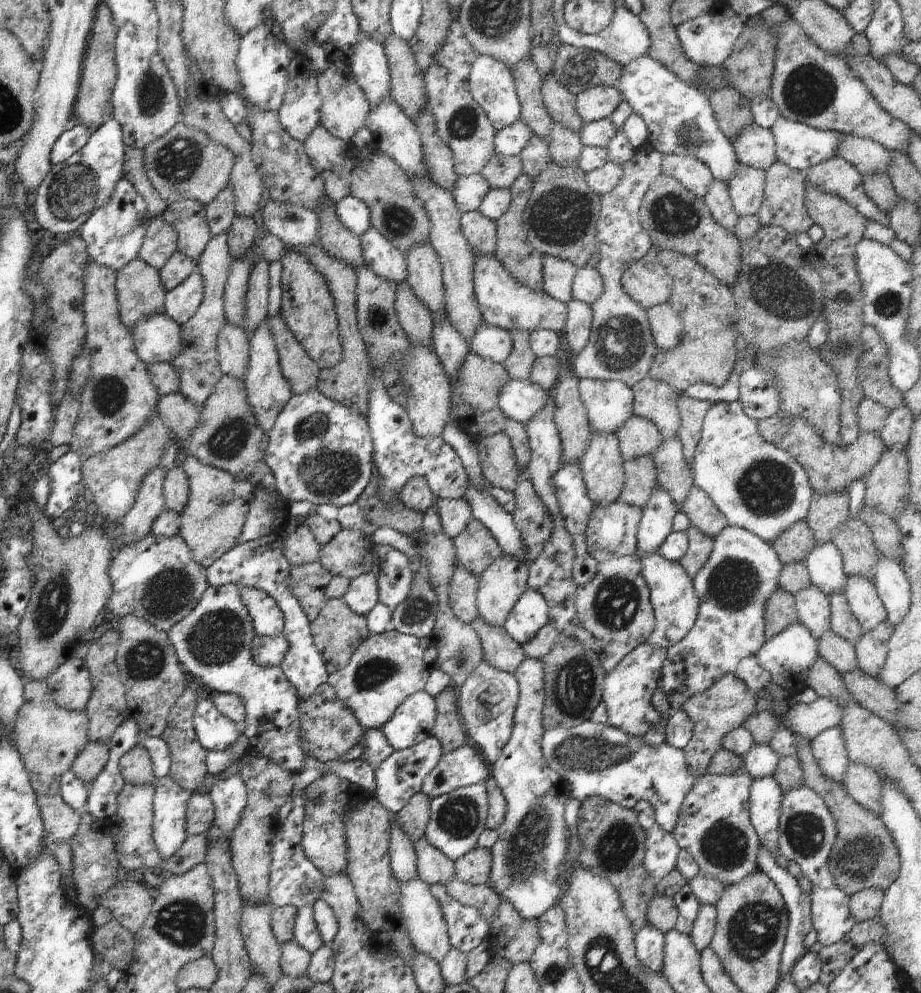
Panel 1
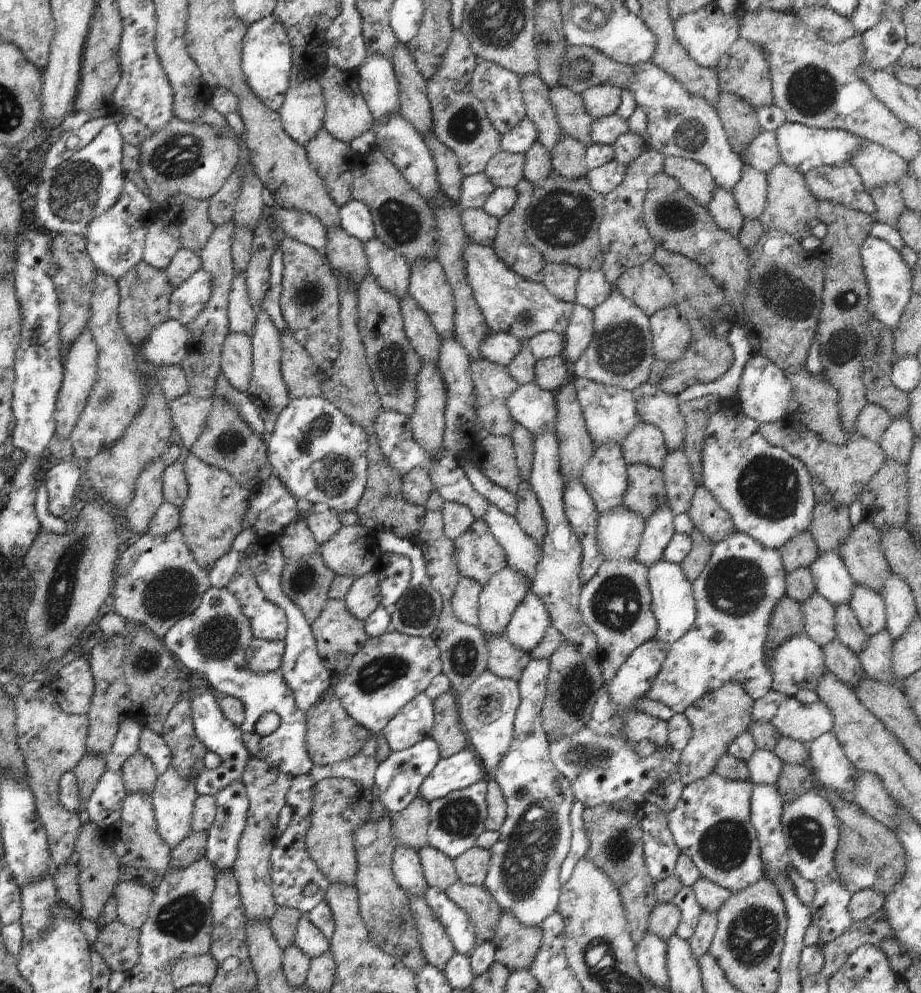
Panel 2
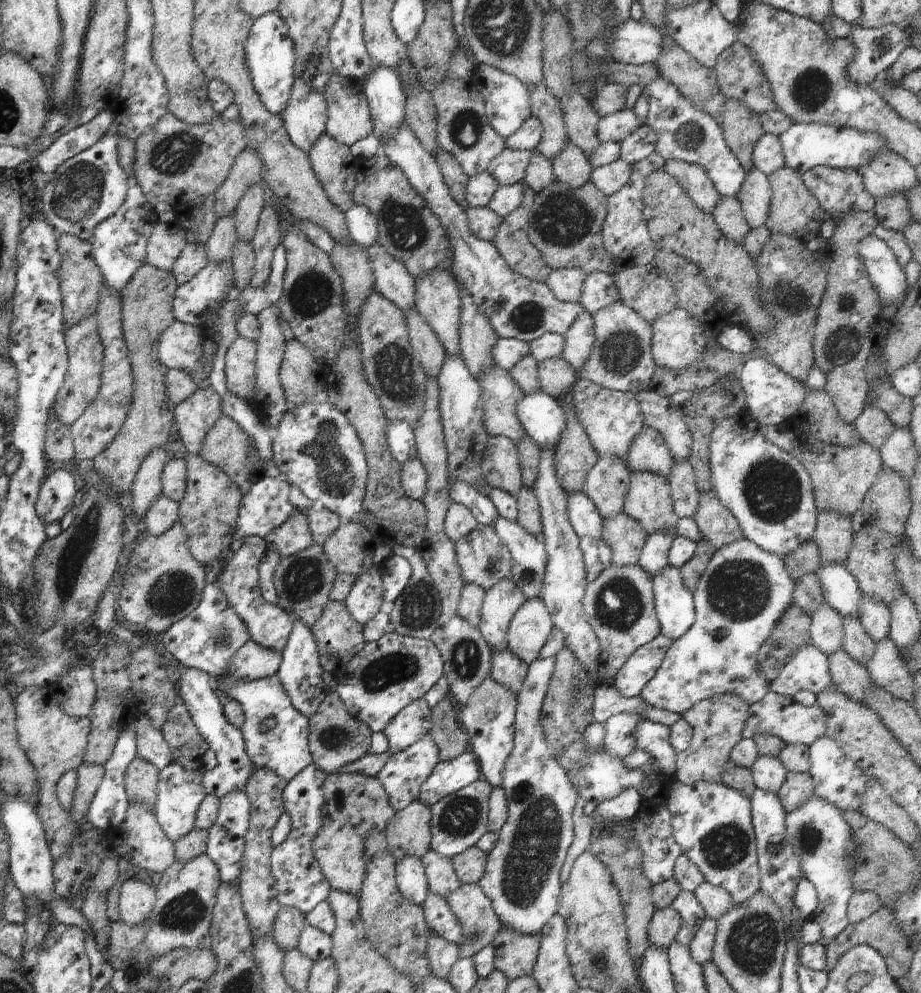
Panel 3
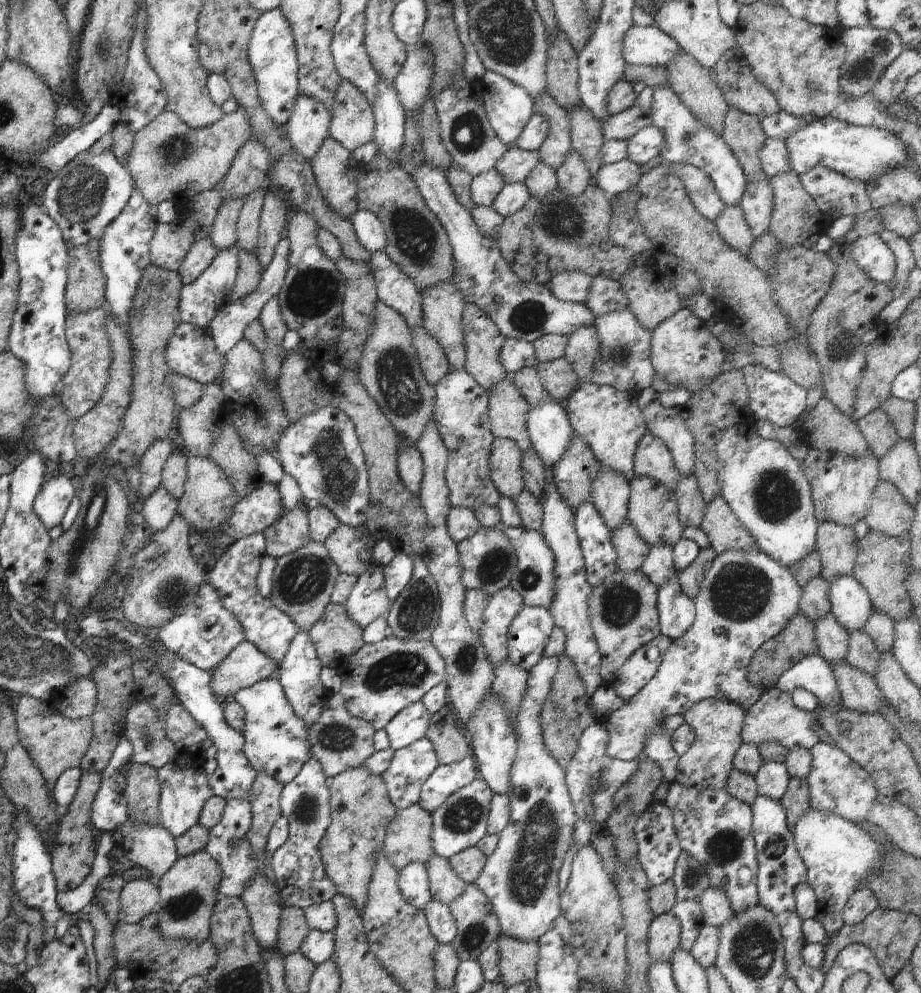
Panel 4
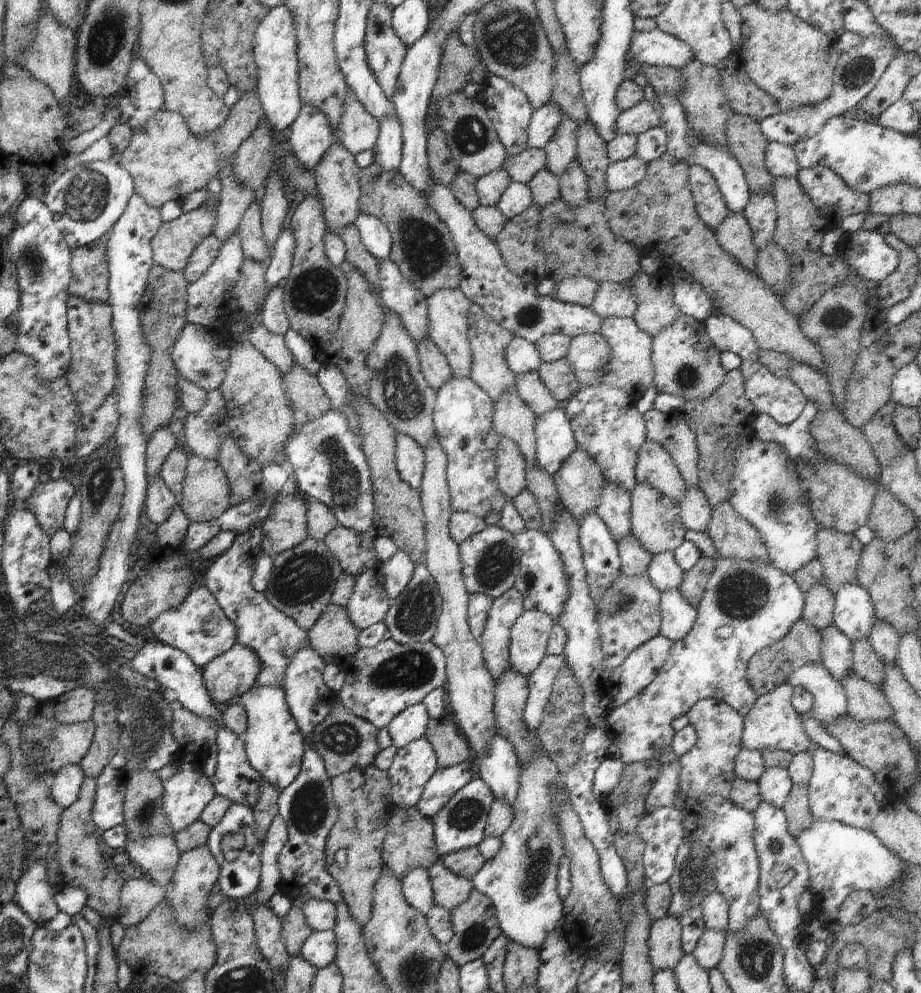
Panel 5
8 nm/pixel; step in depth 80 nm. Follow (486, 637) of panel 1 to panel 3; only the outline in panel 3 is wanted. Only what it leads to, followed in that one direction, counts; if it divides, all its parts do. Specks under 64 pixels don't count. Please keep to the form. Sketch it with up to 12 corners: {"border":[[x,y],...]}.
{"border":[[508,648],[491,653],[491,678],[516,695],[528,665]]}

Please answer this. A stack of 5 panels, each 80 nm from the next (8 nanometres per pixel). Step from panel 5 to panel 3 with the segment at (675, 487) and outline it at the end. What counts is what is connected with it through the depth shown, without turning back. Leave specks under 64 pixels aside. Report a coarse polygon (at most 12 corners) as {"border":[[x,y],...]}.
{"border":[[644,424],[628,449],[631,471],[668,480],[674,465],[664,437]]}

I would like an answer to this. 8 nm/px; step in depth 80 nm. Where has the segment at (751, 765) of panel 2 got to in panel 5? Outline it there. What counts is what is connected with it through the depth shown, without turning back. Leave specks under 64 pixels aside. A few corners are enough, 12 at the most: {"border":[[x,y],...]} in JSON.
{"border":[[767,767],[756,783],[764,802],[779,809],[794,785],[787,769]]}

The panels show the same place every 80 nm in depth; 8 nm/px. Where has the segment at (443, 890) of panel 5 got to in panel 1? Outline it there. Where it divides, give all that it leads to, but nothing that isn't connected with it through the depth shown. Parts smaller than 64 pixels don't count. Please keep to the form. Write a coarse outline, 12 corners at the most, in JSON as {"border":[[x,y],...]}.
{"border":[[425,837],[413,844],[419,878],[446,886],[455,861]]}

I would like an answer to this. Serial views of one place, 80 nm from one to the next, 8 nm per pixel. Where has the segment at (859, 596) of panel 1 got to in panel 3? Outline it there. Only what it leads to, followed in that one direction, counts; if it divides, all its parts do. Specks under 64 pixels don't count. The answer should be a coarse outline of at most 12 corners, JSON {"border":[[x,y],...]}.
{"border":[[863,594],[858,619],[875,643],[889,638],[888,606]]}

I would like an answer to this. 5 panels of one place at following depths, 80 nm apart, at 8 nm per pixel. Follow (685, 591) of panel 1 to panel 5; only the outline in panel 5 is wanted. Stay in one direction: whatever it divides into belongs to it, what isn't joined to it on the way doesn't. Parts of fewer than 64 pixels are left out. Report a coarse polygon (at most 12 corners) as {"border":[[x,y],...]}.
{"border":[[679,590],[661,593],[660,635],[682,640],[697,610]]}

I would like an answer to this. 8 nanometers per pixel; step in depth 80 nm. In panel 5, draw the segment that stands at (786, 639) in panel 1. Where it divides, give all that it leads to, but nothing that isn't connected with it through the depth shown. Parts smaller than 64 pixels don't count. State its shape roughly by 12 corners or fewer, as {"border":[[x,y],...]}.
{"border":[[823,663],[787,680],[813,696],[809,715],[826,727],[849,715],[843,686]]}

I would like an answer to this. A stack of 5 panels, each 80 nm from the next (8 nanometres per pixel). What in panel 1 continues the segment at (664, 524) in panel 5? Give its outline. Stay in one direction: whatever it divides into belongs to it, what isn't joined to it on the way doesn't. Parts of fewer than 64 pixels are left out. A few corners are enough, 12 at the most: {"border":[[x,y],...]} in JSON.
{"border":[[652,457],[624,463],[618,500],[642,510],[657,481]]}

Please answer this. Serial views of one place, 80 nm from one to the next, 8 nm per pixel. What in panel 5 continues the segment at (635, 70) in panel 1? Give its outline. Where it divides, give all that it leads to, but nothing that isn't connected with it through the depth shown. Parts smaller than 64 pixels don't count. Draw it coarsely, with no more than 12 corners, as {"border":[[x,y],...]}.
{"border":[[660,95],[667,152],[710,171],[732,213],[751,192],[740,163],[698,139],[681,102]]}

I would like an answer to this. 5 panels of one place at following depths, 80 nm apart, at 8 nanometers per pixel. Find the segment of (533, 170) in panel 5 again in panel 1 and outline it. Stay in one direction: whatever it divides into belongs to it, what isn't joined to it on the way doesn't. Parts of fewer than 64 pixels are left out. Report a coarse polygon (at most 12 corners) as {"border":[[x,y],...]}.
{"border":[[495,152],[479,173],[491,188],[509,189],[523,173],[519,155]]}

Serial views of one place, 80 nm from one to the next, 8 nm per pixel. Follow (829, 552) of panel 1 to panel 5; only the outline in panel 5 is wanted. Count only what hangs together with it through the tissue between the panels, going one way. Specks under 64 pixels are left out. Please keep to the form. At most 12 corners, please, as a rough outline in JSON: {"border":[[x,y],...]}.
{"border":[[845,584],[834,595],[833,624],[852,642],[877,621],[868,591]]}

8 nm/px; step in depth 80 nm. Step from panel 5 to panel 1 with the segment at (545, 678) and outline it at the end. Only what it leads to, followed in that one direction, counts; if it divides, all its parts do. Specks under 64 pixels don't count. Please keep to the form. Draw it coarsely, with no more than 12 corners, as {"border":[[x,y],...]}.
{"border":[[526,657],[488,886],[537,921],[562,896],[571,790],[543,755],[544,663]]}

